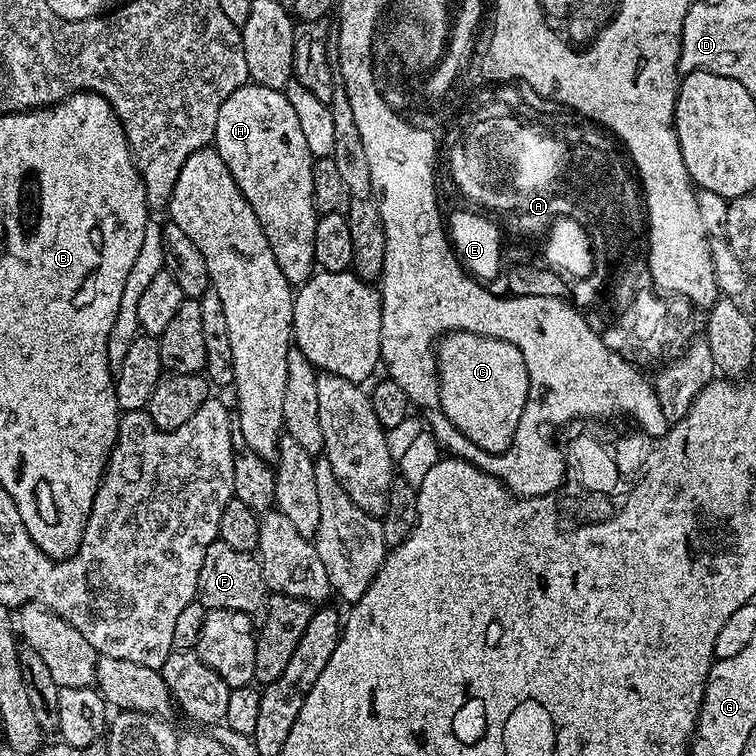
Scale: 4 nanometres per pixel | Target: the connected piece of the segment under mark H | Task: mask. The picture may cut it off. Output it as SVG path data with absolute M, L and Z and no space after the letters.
M251 82L234 90L218 110L214 147L254 210L278 270L289 284L305 284L314 275L314 230L318 219L312 201L314 159L283 91Z

